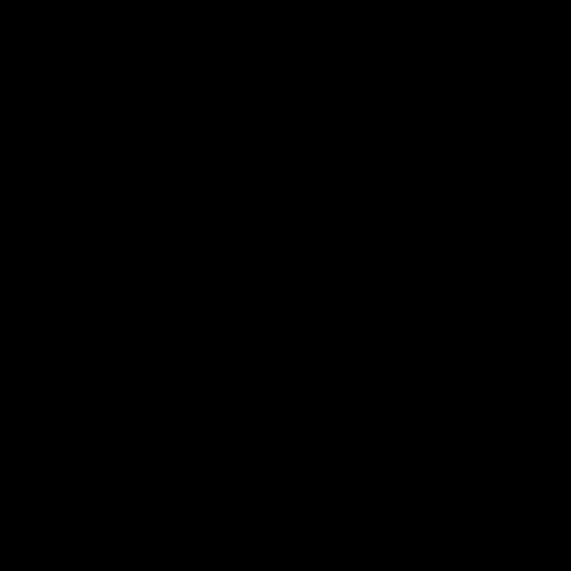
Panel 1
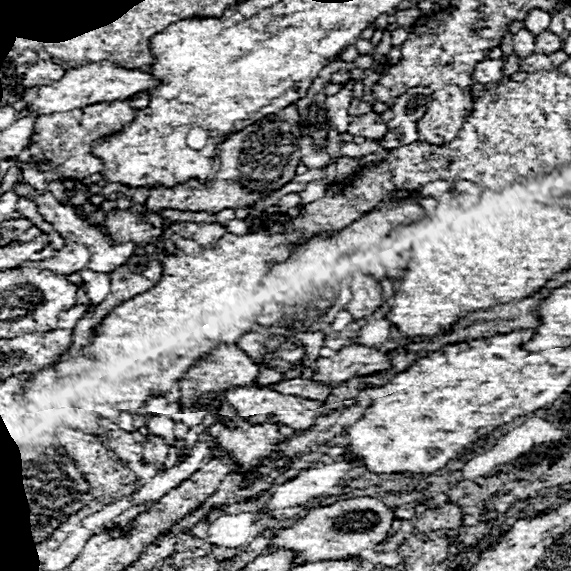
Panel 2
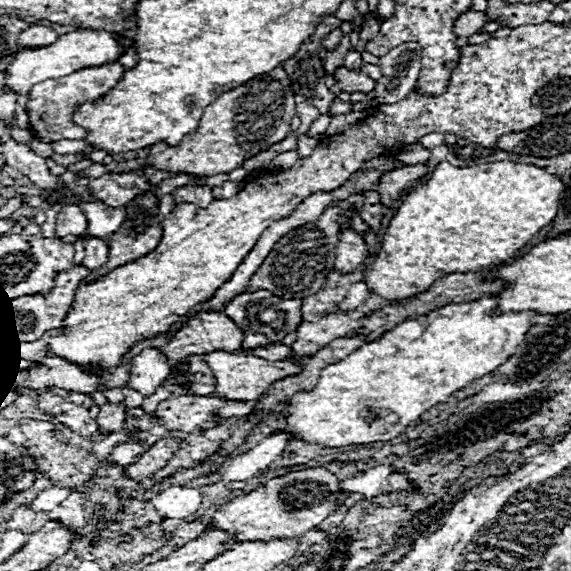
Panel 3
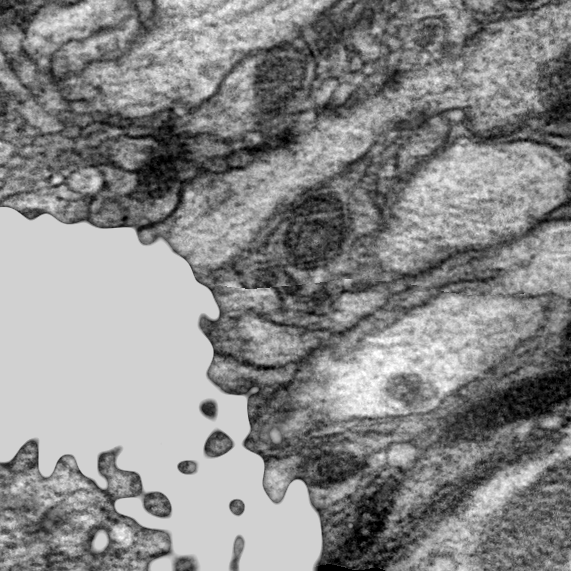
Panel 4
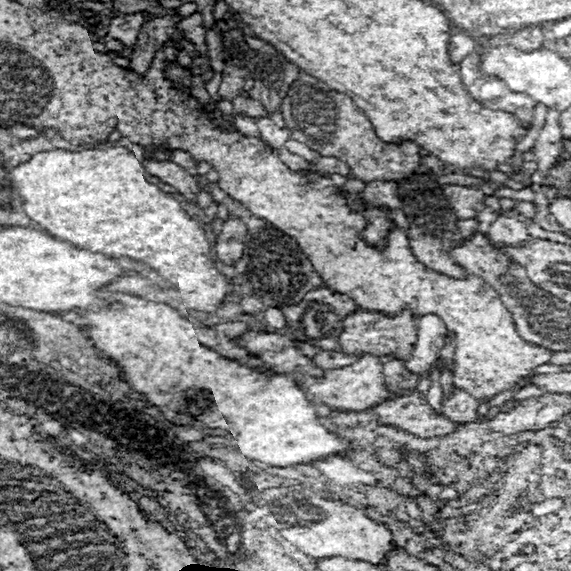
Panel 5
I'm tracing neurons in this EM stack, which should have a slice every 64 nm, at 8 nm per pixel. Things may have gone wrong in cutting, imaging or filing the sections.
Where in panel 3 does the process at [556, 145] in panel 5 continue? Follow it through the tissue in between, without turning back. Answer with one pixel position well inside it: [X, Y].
[44, 150]

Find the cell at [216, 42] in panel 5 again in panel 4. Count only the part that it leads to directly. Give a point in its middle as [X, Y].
[378, 24]

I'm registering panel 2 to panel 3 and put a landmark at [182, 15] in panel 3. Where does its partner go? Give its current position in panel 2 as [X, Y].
[192, 51]

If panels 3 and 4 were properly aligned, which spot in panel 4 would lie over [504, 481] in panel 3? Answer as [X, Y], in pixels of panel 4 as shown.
[539, 460]

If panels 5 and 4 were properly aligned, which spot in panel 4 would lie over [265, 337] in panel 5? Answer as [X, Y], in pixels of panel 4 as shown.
[351, 296]

